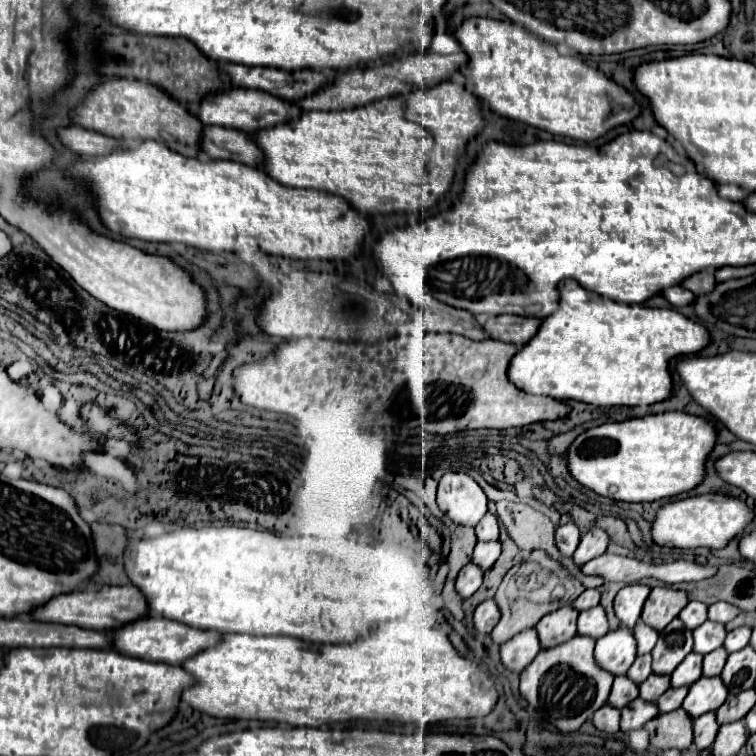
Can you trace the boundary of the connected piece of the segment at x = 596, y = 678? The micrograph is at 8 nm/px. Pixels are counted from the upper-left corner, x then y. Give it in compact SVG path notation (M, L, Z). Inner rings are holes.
M574 636L570 642L564 642L564 646L540 650L520 674L522 698L560 732L576 732L608 700L614 676L606 674L606 670L598 670L592 652L592 638Z

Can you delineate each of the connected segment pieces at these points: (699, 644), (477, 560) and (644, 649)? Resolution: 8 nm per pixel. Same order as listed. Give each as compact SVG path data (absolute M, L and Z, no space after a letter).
M704 622L702 626L698 626L694 630L694 652L704 656L704 654L720 648L724 644L724 638L726 638L726 630L722 624Z
M478 542L474 548L472 562L486 572L498 560L498 556L500 556L500 544L498 542Z
M638 622L634 626L634 638L636 638L636 644L638 644L638 656L642 656L642 654L652 652L652 648L658 640L658 632L654 628L646 626L644 622Z

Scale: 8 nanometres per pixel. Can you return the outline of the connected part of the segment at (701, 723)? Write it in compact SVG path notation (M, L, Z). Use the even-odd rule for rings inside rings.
M708 712L704 716L698 716L694 718L694 744L704 750L704 748L710 748L714 738L716 738L716 732L718 732L718 722L716 722L716 714L714 712Z

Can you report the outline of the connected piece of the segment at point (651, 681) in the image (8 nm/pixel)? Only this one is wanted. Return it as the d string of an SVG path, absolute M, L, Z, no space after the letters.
M650 674L640 684L640 698L646 700L646 702L656 702L656 698L660 698L668 688L670 688L670 676Z

